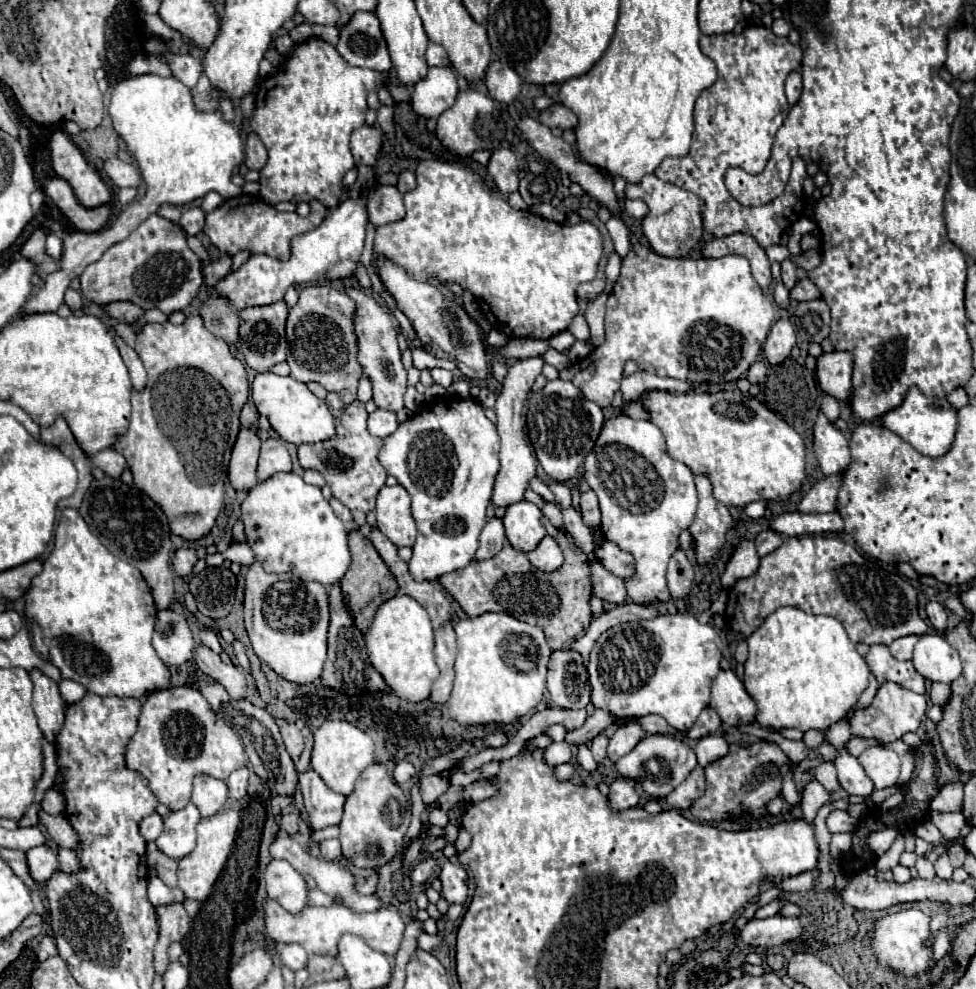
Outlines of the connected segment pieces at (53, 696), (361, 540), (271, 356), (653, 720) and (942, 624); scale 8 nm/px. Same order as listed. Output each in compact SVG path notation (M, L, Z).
M30 669L30 679L34 683L34 695L32 695L32 707L38 717L38 725L46 739L54 743L54 737L58 735L58 729L62 727L62 709L66 703L60 697L58 683L48 679L40 669Z
M352 531L348 535L348 541L350 541L352 565L346 571L346 575L342 577L340 585L342 585L342 593L348 593L346 595L346 603L348 603L348 609L350 609L350 615L352 615L354 625L362 633L366 633L368 627L370 627L370 623L372 623L372 619L374 619L376 609L384 601L392 599L398 593L398 583L396 583L394 575L390 573L390 569L386 567L386 563L382 561L382 557L378 557L378 551L374 549L374 545L360 531Z
M284 301L264 305L264 307L246 307L238 313L238 317L242 319L240 327L238 327L238 335L240 335L238 349L254 371L258 371L258 373L268 371L270 367L274 367L276 363L282 363L286 359L288 343L286 343L284 327L286 327L286 317L288 317L288 307Z
M644 715L644 717L632 717L624 723L638 723L646 735L656 735L656 733L662 733L662 735L676 735L678 731L672 729L666 719L658 717L658 715Z
M930 601L926 605L926 613L928 613L928 621L932 623L932 627L942 633L946 629L946 621L948 621L948 613L946 613L944 605L938 601Z

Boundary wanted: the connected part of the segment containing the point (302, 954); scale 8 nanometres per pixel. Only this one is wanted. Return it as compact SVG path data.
M296 943L282 945L280 947L280 955L282 955L282 963L286 967L290 967L292 971L298 971L298 969L306 967L306 963L308 963L308 953L300 945L296 945Z

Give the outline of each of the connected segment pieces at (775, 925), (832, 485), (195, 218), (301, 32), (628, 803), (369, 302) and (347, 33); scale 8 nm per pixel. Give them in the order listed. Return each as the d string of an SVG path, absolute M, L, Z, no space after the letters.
M768 917L768 919L750 919L742 931L740 939L746 945L754 947L774 947L782 945L796 935L800 935L802 927L794 917Z
M836 473L832 477L824 477L818 481L810 493L800 501L798 513L828 513L836 511L836 495L842 483L842 473Z
M190 207L182 213L180 217L180 225L182 229L188 233L188 235L198 235L204 227L204 219L206 219L206 213L200 209L200 207Z
M308 23L297 25L288 34L295 43L298 43L300 41L305 41L306 39L313 37L311 26Z
M616 779L612 785L610 785L610 793L608 793L608 805L612 811L624 811L624 809L630 809L630 807L636 807L640 801L638 793L636 793L636 787L634 787L634 781L630 779Z
M352 287L346 293L358 301L358 309L354 313L354 325L358 333L358 361L364 369L364 375L372 379L374 385L374 403L386 411L398 413L404 409L404 393L406 393L406 369L400 361L400 351L398 351L398 341L396 341L396 321L390 319L386 309L378 305L376 299L366 295L360 287Z
M356 11L352 19L340 27L340 37L334 49L348 65L368 67L376 71L392 69L380 21L374 13Z

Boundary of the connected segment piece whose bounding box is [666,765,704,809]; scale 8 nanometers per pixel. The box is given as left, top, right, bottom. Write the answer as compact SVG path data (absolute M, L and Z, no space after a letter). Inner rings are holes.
M696 765L696 769L678 785L668 797L666 803L674 809L688 809L696 799L704 795L704 767Z

